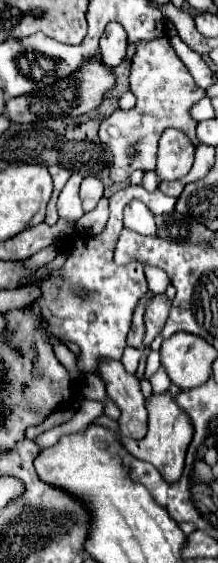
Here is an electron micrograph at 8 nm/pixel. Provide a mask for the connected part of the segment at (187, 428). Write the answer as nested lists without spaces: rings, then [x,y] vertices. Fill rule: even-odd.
[[[164,392],[160,396],[152,396],[146,402],[148,408],[148,434],[142,440],[132,440],[132,438],[122,438],[120,444],[126,448],[126,452],[130,452],[136,458],[142,458],[146,462],[150,462],[166,482],[178,482],[182,476],[182,468],[184,468],[184,454],[186,448],[192,440],[192,426],[188,416],[178,408],[178,404],[174,402],[174,398],[170,396],[170,392]]]

